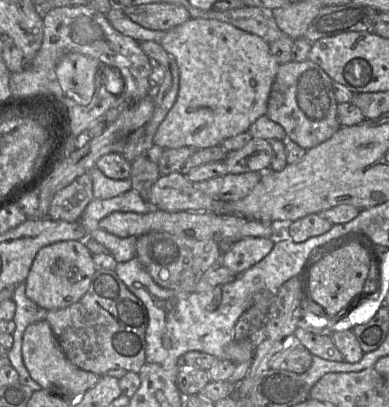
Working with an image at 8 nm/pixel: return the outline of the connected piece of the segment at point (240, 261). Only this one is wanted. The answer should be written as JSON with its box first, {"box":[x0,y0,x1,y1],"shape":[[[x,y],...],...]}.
{"box":[223,237,277,274],"shape":[[[255,237],[235,242],[223,256],[223,265],[241,274],[262,261],[274,248],[277,238]]]}

